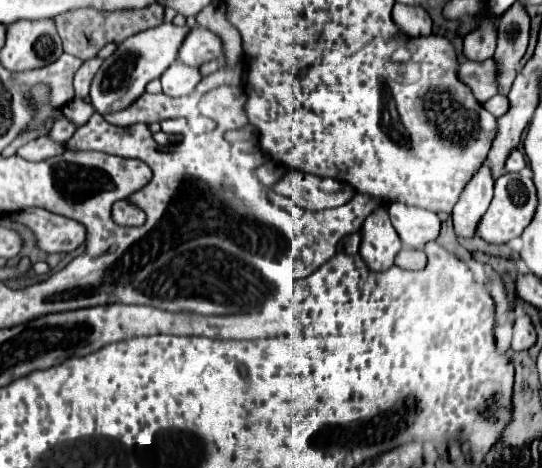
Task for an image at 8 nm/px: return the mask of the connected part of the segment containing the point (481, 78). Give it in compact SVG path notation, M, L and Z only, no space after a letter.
M488 59L484 63L472 63L466 61L458 67L458 79L470 87L472 95L484 103L490 97L496 95L496 85L494 85L494 61Z

